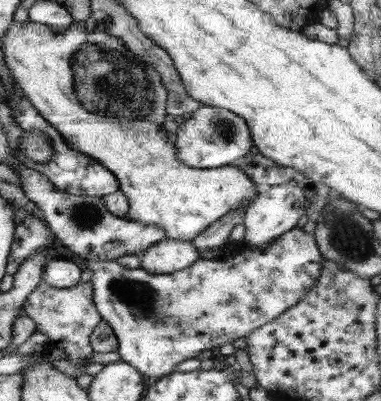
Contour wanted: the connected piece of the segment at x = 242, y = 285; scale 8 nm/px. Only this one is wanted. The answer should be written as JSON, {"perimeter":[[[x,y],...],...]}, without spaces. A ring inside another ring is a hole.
{"perimeter":[[[294,228],[289,232],[283,233],[280,237],[277,237],[274,241],[271,241],[268,245],[261,248],[250,248],[246,246],[244,251],[238,251],[234,253],[230,259],[197,259],[192,265],[182,269],[182,271],[174,273],[166,273],[166,275],[154,275],[152,273],[146,273],[145,269],[141,267],[138,269],[130,269],[120,265],[116,260],[110,261],[89,261],[88,270],[93,272],[91,283],[93,284],[93,300],[96,304],[97,310],[101,315],[101,318],[112,327],[114,335],[116,335],[119,346],[117,349],[118,355],[121,360],[134,366],[142,375],[148,375],[148,377],[154,377],[160,379],[166,377],[175,371],[176,365],[186,361],[186,359],[197,358],[200,353],[208,351],[212,347],[222,347],[226,343],[232,343],[239,337],[246,337],[250,335],[255,329],[262,327],[274,321],[278,316],[282,315],[287,309],[294,307],[302,298],[316,285],[320,272],[322,272],[323,255],[320,253],[313,233],[304,232],[302,228]]]}

